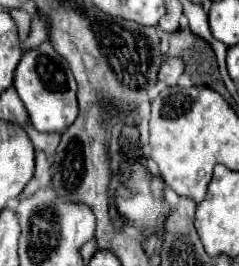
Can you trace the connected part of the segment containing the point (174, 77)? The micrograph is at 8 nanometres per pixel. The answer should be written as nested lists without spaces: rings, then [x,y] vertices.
[[[168,57],[162,63],[160,71],[158,71],[158,81],[166,83],[166,85],[176,85],[180,75],[182,75],[182,71],[184,71],[184,63],[180,59],[176,59],[176,57]]]

